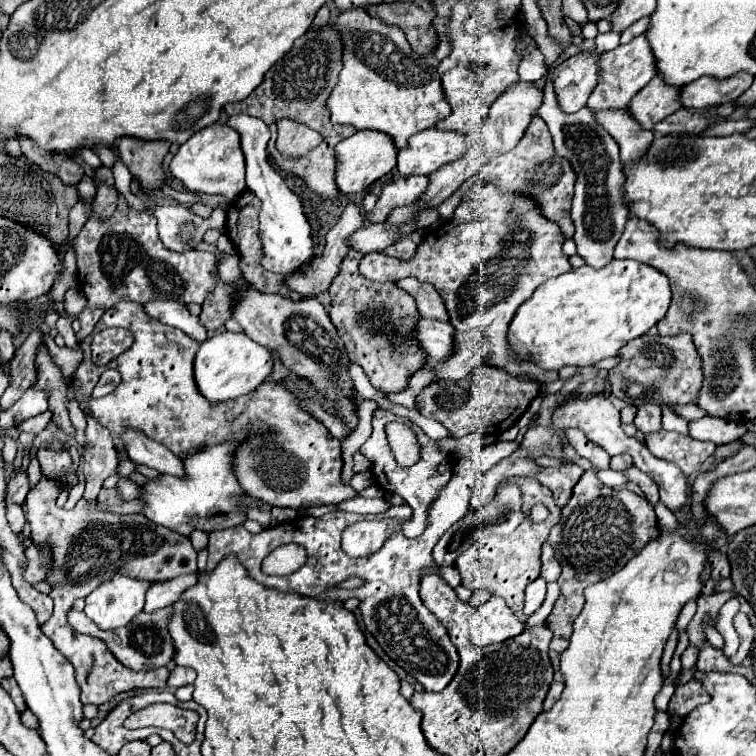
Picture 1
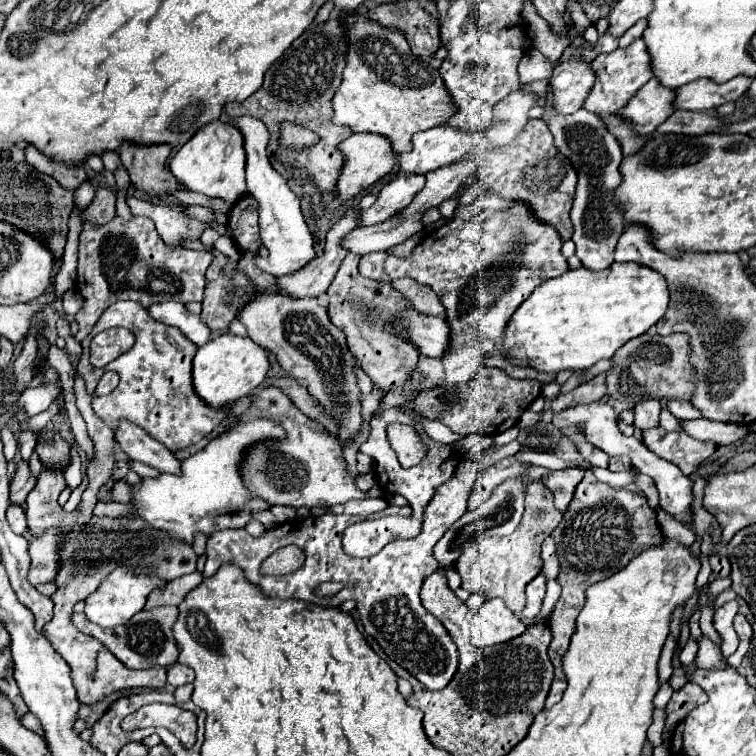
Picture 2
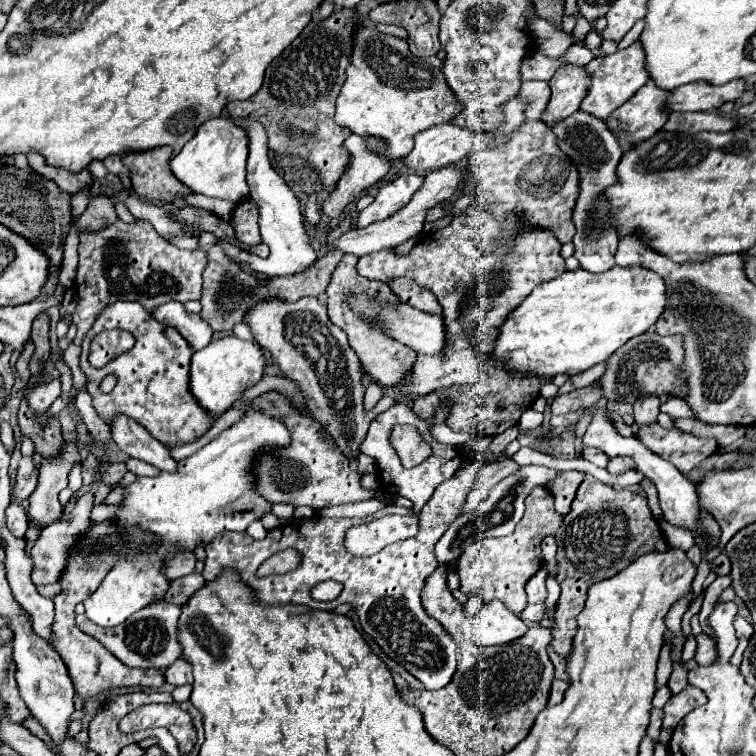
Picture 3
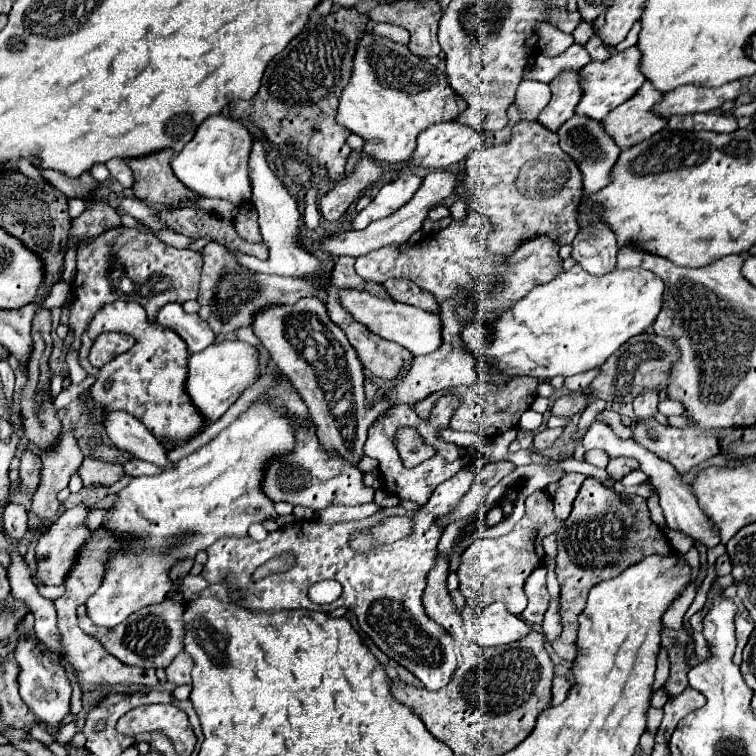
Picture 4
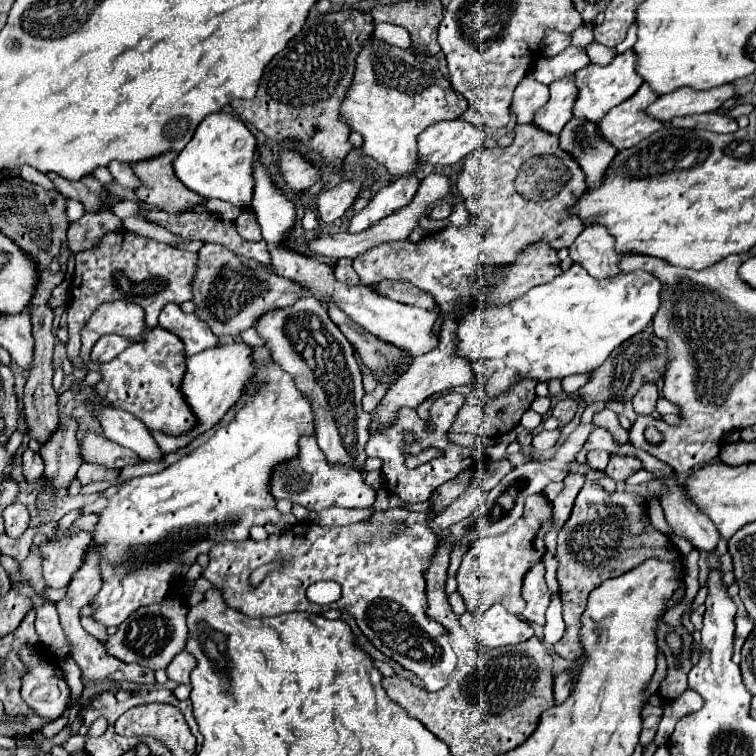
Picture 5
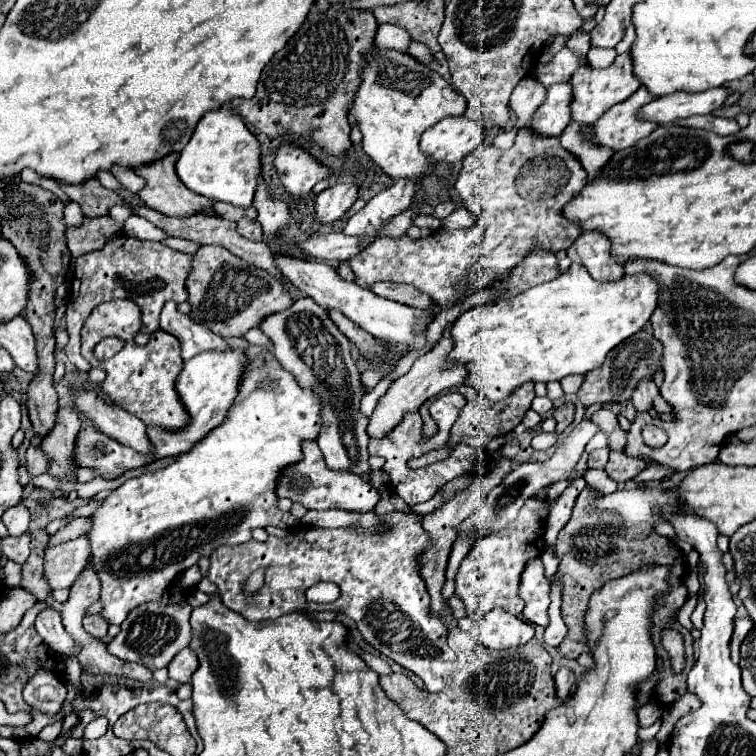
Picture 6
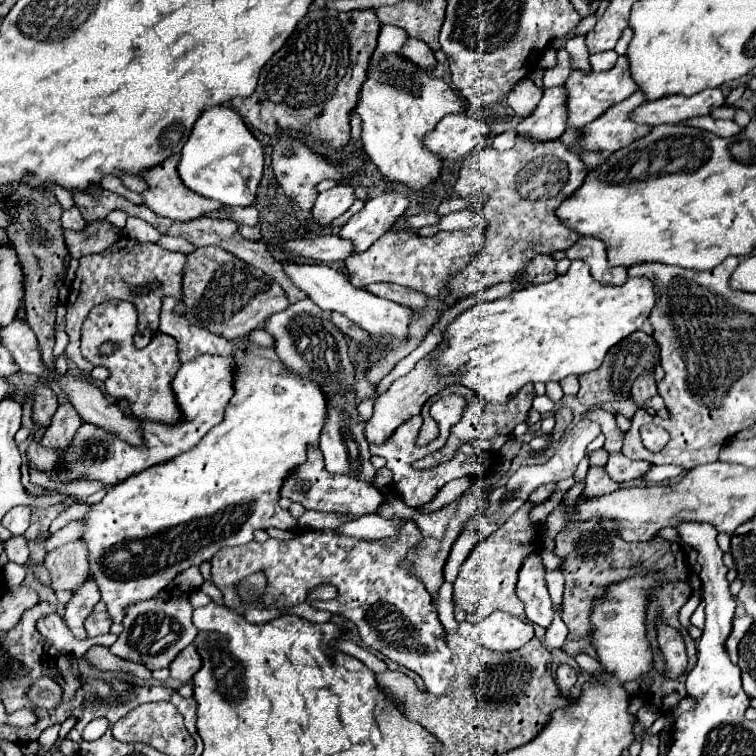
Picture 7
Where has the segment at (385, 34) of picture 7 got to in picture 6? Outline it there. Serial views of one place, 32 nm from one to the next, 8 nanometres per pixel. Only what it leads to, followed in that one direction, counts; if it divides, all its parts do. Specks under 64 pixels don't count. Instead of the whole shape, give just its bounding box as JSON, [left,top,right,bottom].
[376,24,410,48]

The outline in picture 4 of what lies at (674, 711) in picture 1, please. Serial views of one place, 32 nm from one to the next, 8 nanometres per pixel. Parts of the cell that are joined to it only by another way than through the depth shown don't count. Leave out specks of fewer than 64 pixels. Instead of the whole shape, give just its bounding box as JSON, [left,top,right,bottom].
[656,686,706,744]

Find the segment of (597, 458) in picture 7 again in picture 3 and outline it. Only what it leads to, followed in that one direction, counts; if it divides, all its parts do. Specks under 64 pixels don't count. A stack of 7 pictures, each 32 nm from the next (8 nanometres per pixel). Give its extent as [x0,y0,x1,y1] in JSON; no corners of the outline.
[582,446,609,468]

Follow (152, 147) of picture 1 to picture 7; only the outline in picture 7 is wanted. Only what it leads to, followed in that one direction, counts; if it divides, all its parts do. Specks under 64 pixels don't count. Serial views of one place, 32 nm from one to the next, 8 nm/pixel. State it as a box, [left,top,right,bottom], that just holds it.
[140,154,220,220]

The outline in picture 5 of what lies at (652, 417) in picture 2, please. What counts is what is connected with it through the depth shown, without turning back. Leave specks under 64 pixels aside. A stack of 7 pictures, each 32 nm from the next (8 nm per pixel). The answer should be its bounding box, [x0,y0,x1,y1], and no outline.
[632,386,658,416]

